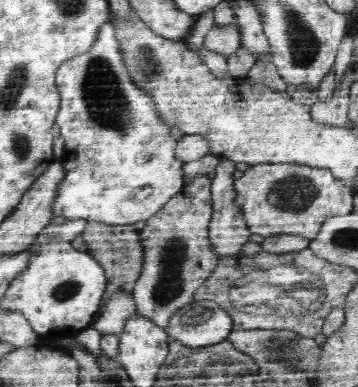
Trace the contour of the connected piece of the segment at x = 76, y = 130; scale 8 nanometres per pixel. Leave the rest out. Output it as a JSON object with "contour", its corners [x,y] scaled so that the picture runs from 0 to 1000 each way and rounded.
{"contour":[[[293,59],[274,80],[265,111],[246,129],[182,155],[162,173],[156,217],[170,251],[170,276],[159,292],[156,320],[168,333],[170,351],[184,364],[179,401],[170,406],[179,416],[182,460],[170,468],[168,483],[159,483],[145,561],[176,561],[182,568],[240,566],[304,581],[372,581],[383,571],[408,568],[433,556],[483,504],[494,504],[494,491],[511,481],[514,442],[506,439],[511,437],[511,419],[494,411],[489,401],[492,359],[478,349],[469,323],[441,302],[439,274],[427,266],[427,253],[411,248],[402,235],[391,235],[363,204],[358,178],[346,168],[346,152],[338,150],[330,114],[327,98],[321,98],[321,72],[310,59]]]}

